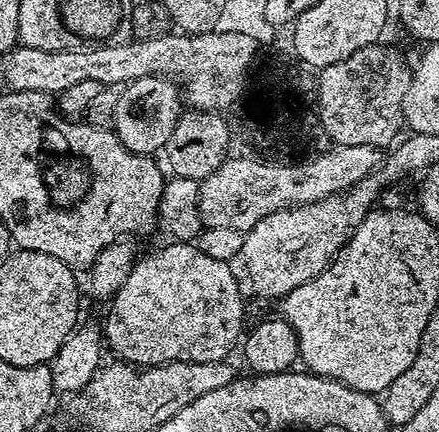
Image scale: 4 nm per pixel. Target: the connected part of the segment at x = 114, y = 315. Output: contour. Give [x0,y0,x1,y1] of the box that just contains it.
[102,243,244,367]

